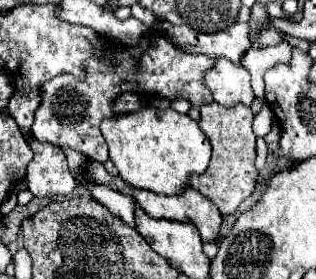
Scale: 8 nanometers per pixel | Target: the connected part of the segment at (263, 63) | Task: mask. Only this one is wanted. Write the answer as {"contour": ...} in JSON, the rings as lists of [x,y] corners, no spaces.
{"contour":[[[287,43],[275,45],[275,47],[267,47],[267,49],[249,49],[249,53],[245,53],[245,57],[241,57],[241,65],[251,73],[251,85],[255,95],[263,99],[263,73],[267,69],[271,69],[271,65],[275,63],[289,63],[291,59],[291,49]]]}

